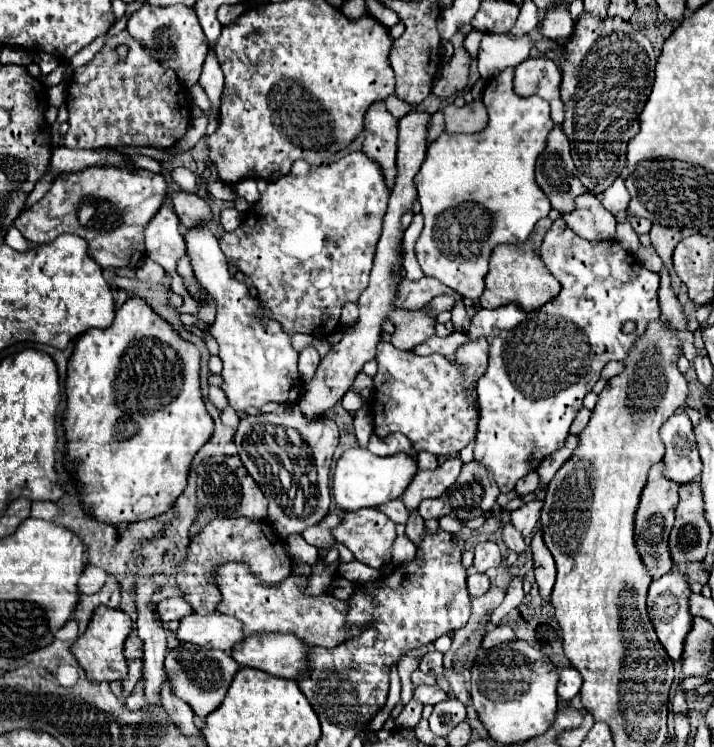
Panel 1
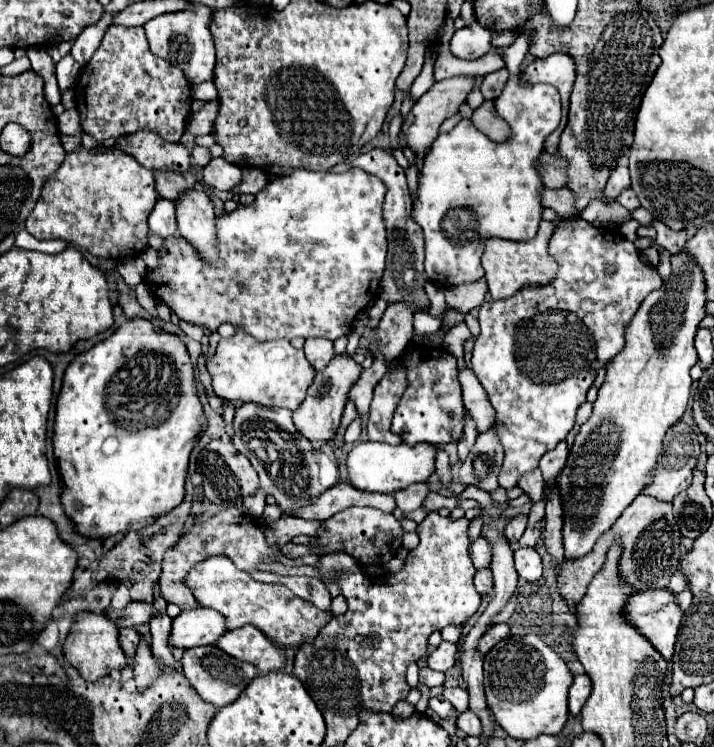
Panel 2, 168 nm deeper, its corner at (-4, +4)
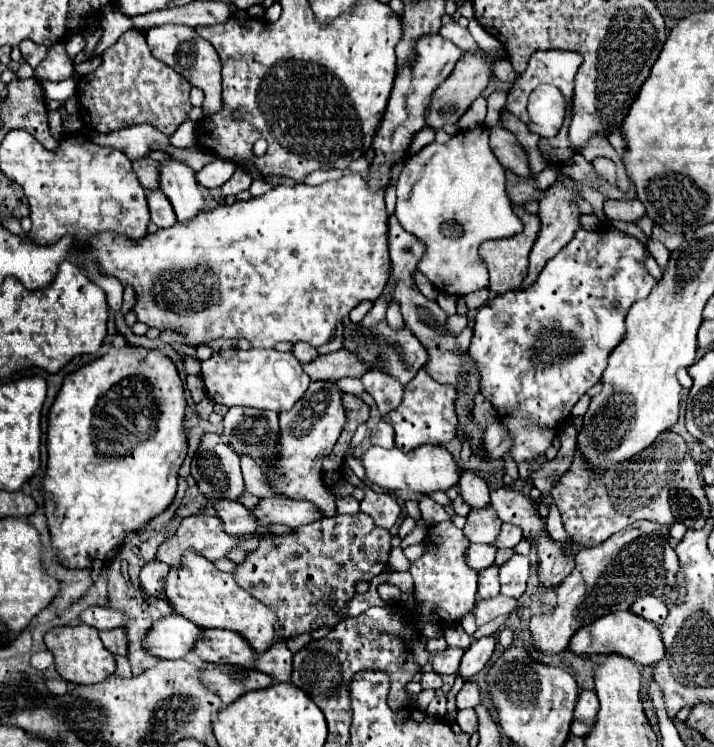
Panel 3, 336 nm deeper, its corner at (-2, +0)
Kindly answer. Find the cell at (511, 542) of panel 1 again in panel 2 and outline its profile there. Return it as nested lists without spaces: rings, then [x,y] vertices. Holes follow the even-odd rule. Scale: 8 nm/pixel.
[[[518,548],[514,552],[516,572],[526,582],[536,582],[542,576],[542,558],[534,548]]]

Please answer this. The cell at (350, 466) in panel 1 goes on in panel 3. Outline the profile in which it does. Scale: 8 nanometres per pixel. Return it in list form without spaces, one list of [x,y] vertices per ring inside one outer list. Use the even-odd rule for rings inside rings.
[[[370,446],[362,458],[360,458],[366,478],[372,484],[378,484],[386,492],[422,492],[430,494],[434,490],[448,490],[458,482],[458,472],[456,472],[456,462],[450,456],[450,452],[444,446],[418,446],[410,452],[402,452],[398,448],[380,448],[380,446]]]

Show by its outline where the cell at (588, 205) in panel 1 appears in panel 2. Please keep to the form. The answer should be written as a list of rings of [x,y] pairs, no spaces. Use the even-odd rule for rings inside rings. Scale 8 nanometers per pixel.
[[[542,188],[540,200],[544,208],[552,208],[558,216],[568,216],[574,210],[574,198],[568,188]]]

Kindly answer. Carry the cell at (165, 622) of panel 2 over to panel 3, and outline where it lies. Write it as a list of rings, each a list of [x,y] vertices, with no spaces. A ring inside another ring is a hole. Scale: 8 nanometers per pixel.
[[[158,560],[148,562],[142,570],[140,570],[140,584],[146,590],[148,596],[154,598],[164,598],[162,590],[164,590],[164,582],[166,582],[166,574],[170,572],[170,568]]]

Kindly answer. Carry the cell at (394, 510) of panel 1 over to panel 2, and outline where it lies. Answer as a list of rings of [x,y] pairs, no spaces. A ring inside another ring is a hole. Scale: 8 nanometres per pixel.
[[[340,482],[332,490],[326,490],[324,494],[312,498],[306,508],[292,510],[286,514],[304,520],[328,520],[336,512],[350,506],[372,506],[384,512],[392,512],[396,508],[390,494],[364,494],[360,490],[354,490],[348,482]]]

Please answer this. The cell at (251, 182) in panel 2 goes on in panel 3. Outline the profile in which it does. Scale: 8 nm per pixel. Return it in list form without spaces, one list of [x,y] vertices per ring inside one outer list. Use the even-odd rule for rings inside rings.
[[[238,168],[238,170],[232,174],[232,178],[222,186],[222,194],[224,194],[224,196],[234,196],[234,194],[238,194],[238,192],[242,192],[242,190],[248,190],[250,184],[252,184],[252,176],[250,176],[246,170]]]

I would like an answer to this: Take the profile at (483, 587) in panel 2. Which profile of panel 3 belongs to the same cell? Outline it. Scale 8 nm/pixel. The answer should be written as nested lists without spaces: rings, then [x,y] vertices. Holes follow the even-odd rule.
[[[490,566],[482,572],[478,572],[478,596],[480,598],[494,598],[500,592],[500,582],[498,582],[498,566]]]

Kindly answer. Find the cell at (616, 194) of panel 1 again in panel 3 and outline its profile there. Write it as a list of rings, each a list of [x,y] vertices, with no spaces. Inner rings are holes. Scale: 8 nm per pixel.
[[[596,158],[592,164],[596,168],[596,174],[602,180],[606,180],[612,186],[616,186],[616,164],[612,160],[608,160],[608,158]]]

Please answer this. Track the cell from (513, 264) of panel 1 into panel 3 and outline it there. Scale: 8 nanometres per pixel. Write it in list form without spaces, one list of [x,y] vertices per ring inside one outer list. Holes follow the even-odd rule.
[[[516,206],[514,212],[524,222],[524,232],[522,234],[516,234],[516,236],[504,238],[504,240],[488,240],[488,242],[480,244],[480,258],[484,260],[484,264],[486,264],[486,268],[490,272],[488,290],[494,292],[494,294],[504,294],[504,292],[510,292],[510,290],[522,290],[524,278],[528,274],[528,256],[530,256],[530,250],[532,250],[532,246],[536,242],[538,230],[542,226],[540,218],[534,216],[534,214],[528,214],[524,208]]]

